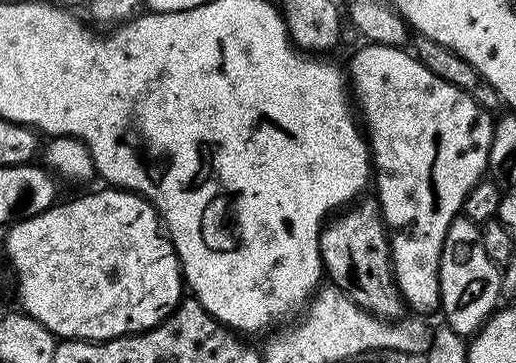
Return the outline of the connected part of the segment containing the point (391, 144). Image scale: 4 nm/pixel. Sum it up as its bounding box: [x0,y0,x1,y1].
[348,43,494,315]

